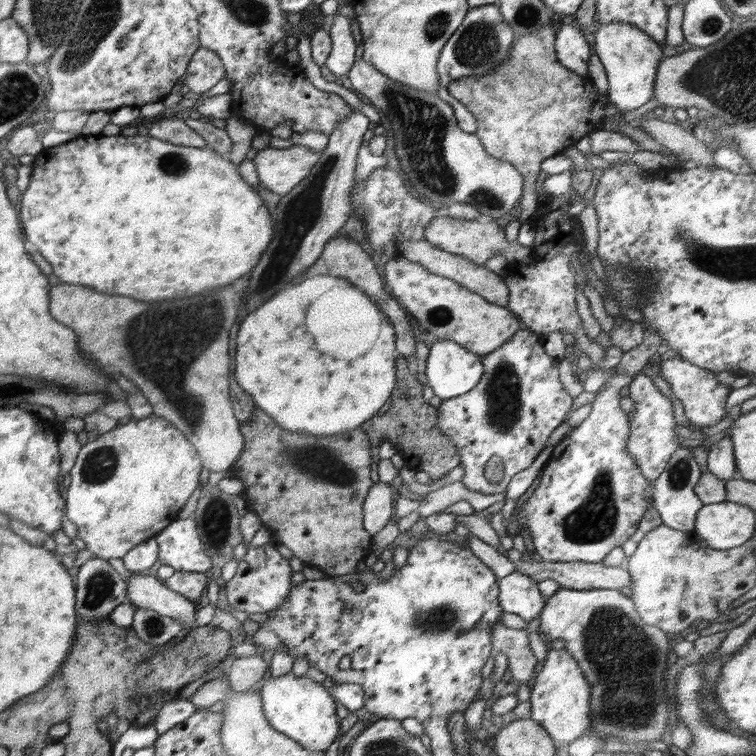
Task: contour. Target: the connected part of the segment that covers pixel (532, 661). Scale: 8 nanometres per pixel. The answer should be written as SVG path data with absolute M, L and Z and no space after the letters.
M534 619L522 629L509 628L501 620L492 625L492 654L506 654L507 668L518 684L528 684L531 677L537 674L534 672L537 660L530 649L528 636L530 632L537 631L538 624L538 619Z

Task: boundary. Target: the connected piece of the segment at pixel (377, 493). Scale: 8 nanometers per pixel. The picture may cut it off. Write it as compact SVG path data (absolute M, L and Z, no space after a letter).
M373 483L363 504L363 526L370 537L387 526L394 506L394 493L390 484Z

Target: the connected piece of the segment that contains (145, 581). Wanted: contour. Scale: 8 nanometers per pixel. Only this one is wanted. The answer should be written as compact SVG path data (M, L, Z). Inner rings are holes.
M130 572L126 594L138 608L155 610L182 624L186 632L196 630L196 606L185 596L170 590L163 581L150 575Z

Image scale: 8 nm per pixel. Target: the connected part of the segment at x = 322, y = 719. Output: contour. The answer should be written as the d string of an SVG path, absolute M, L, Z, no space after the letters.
M292 671L278 676L263 678L259 687L263 713L274 729L284 733L298 744L312 751L326 751L340 734L340 719L336 715L336 702L326 683L319 683L303 676L296 677Z

